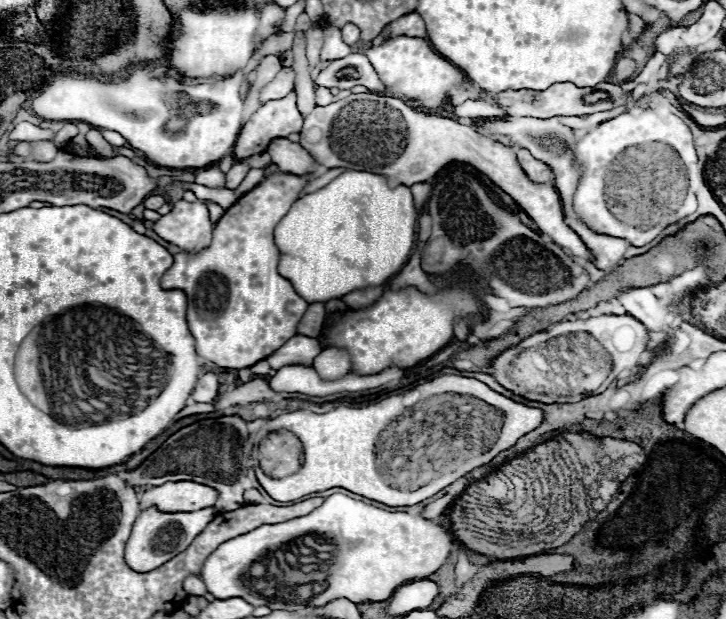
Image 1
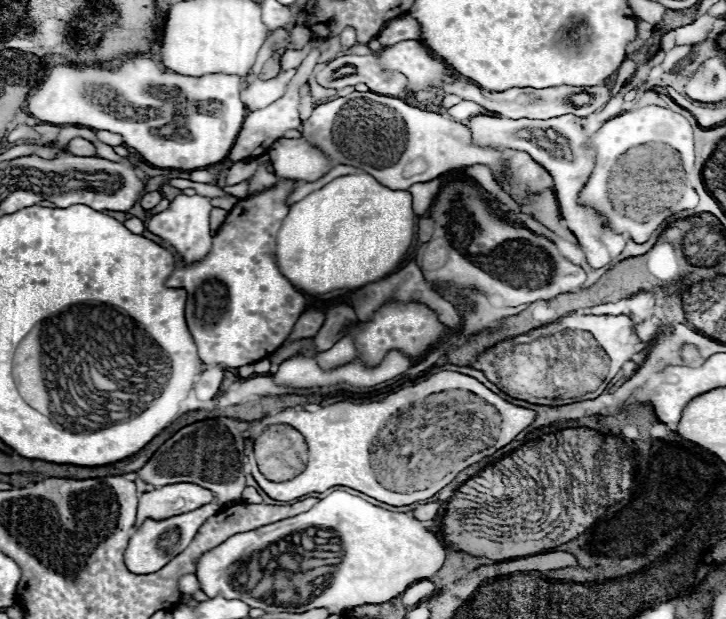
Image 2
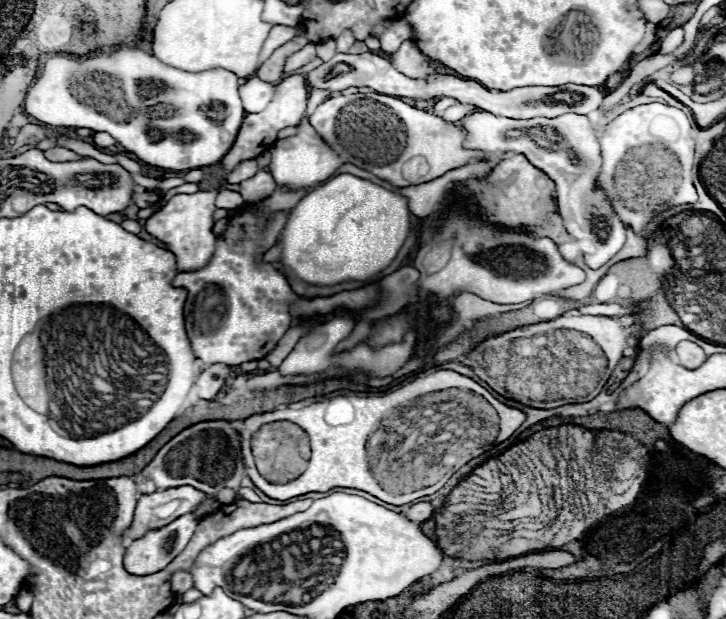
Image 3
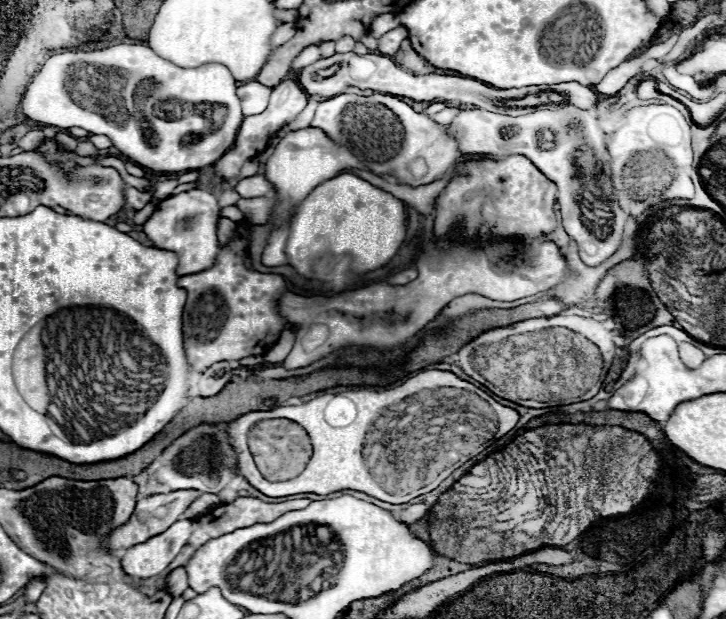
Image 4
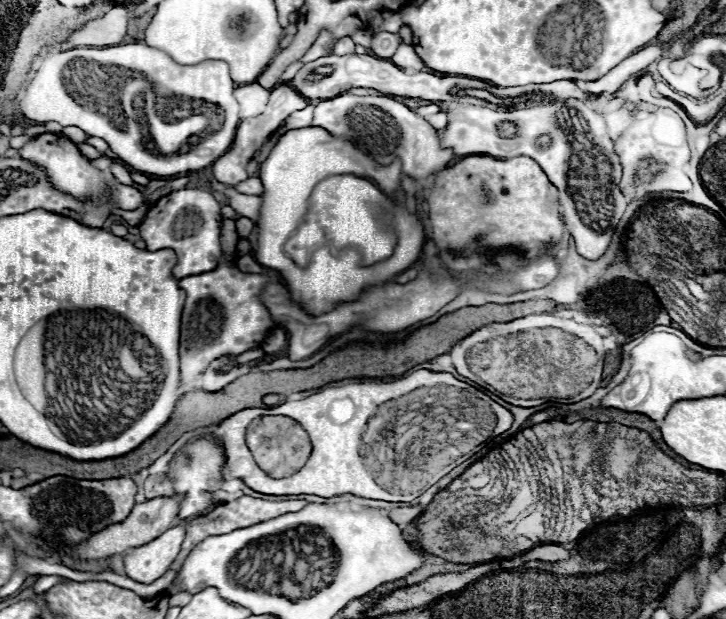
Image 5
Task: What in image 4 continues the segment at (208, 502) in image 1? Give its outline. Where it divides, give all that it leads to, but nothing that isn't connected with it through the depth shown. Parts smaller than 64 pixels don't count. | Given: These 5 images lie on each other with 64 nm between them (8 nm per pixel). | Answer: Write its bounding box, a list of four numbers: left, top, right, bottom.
[102,490,198,552]

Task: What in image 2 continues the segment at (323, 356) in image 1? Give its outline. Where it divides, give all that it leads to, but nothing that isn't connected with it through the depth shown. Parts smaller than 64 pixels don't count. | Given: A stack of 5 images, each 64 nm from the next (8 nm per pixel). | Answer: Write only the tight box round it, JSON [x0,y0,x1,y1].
[318,336,356,368]

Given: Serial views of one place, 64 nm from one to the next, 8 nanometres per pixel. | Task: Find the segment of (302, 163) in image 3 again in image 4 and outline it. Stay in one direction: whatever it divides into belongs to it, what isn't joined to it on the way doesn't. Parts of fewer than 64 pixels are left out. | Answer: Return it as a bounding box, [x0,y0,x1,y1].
[262,128,368,266]

